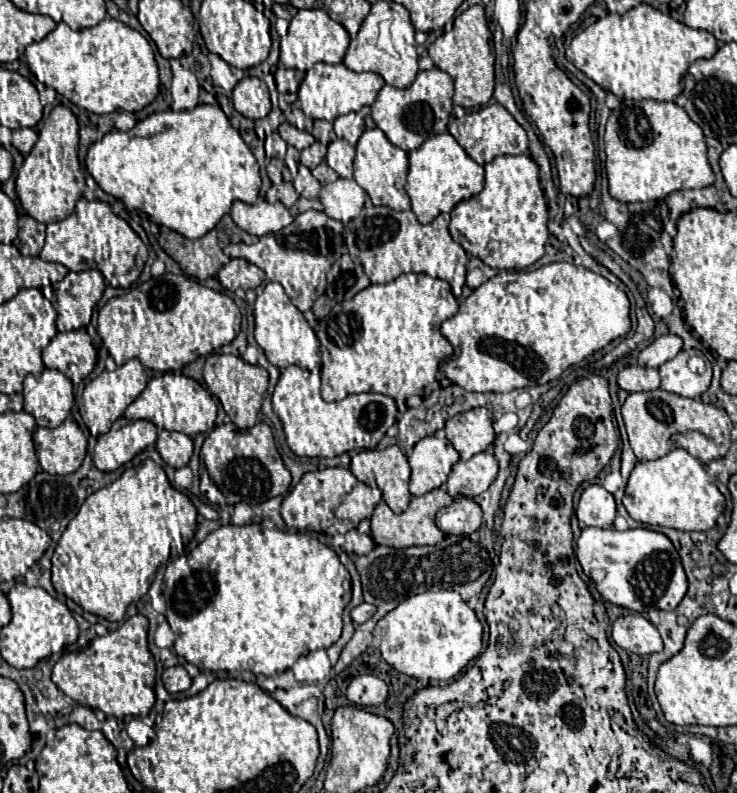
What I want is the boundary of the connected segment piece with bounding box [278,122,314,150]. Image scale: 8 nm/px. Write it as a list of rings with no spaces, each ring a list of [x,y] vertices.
[[[284,122],[284,124],[278,128],[278,132],[280,132],[282,140],[284,140],[286,144],[294,146],[296,150],[304,150],[304,148],[308,148],[310,144],[314,144],[314,136],[312,136],[312,134],[302,132],[302,130],[294,128],[292,124],[286,124],[286,122]]]

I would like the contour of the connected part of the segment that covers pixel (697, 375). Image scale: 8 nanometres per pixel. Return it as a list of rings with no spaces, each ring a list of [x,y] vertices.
[[[682,350],[676,358],[664,362],[660,366],[660,388],[662,390],[668,390],[668,392],[674,392],[678,396],[684,396],[684,398],[698,398],[702,396],[708,386],[710,386],[710,380],[712,380],[712,366],[710,362],[706,360],[706,356],[700,352],[700,350]]]

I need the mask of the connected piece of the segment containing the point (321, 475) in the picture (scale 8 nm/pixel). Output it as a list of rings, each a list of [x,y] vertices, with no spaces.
[[[342,466],[324,468],[316,472],[308,472],[300,478],[300,482],[284,496],[280,514],[288,528],[296,528],[300,532],[326,532],[330,536],[346,534],[358,526],[360,520],[370,518],[374,506],[380,502],[380,494],[374,494],[372,488]]]

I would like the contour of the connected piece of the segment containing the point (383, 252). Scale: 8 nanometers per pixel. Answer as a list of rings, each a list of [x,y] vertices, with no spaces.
[[[364,206],[360,216],[346,224],[346,246],[349,255],[358,252],[366,276],[372,284],[386,284],[404,272],[424,272],[432,278],[448,280],[456,298],[466,284],[468,256],[464,248],[448,234],[448,222],[440,214],[430,224],[420,224],[414,212],[394,212],[386,206]]]

